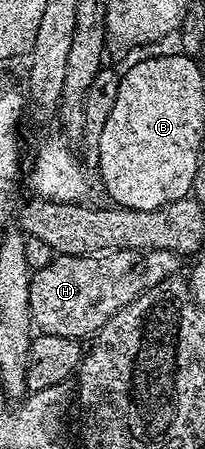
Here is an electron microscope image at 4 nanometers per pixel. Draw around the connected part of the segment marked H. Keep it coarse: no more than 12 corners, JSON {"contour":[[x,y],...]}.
{"contour":[[162,249],[54,256],[29,279],[41,333],[92,338],[178,276]]}

